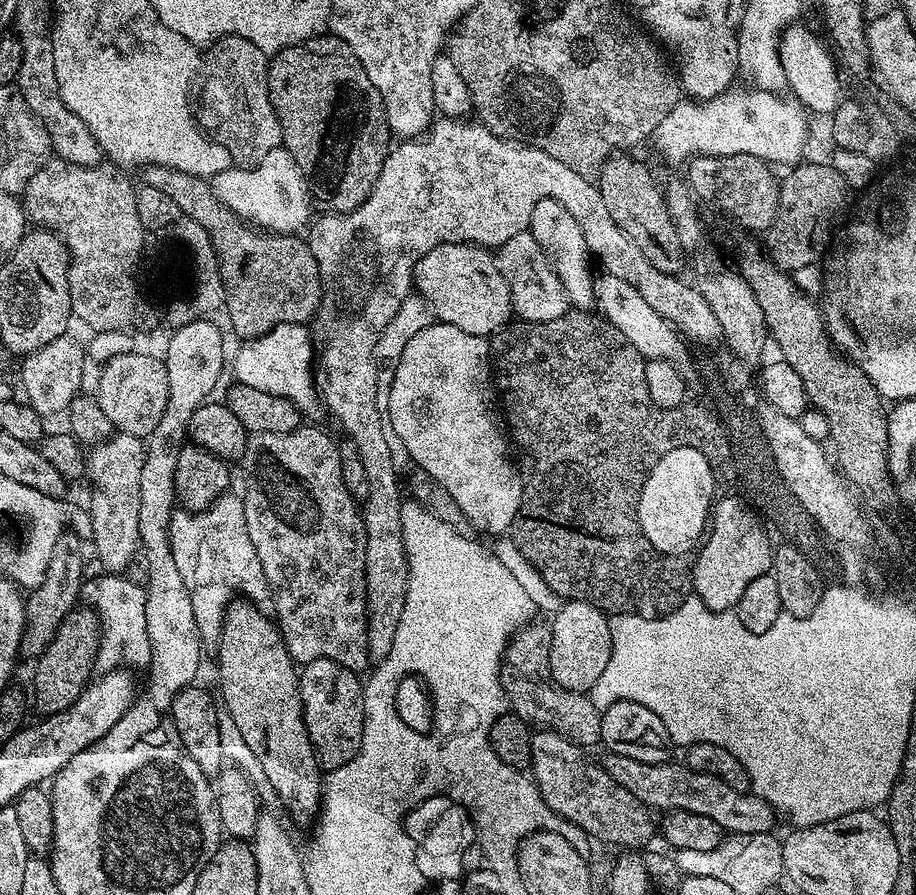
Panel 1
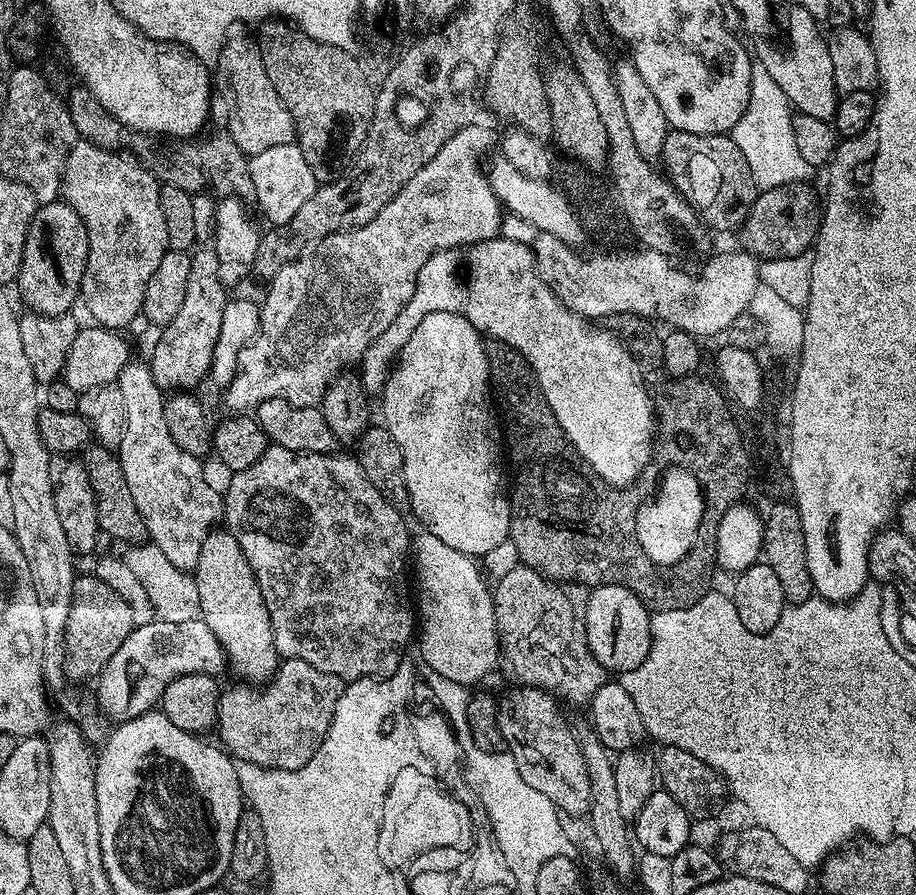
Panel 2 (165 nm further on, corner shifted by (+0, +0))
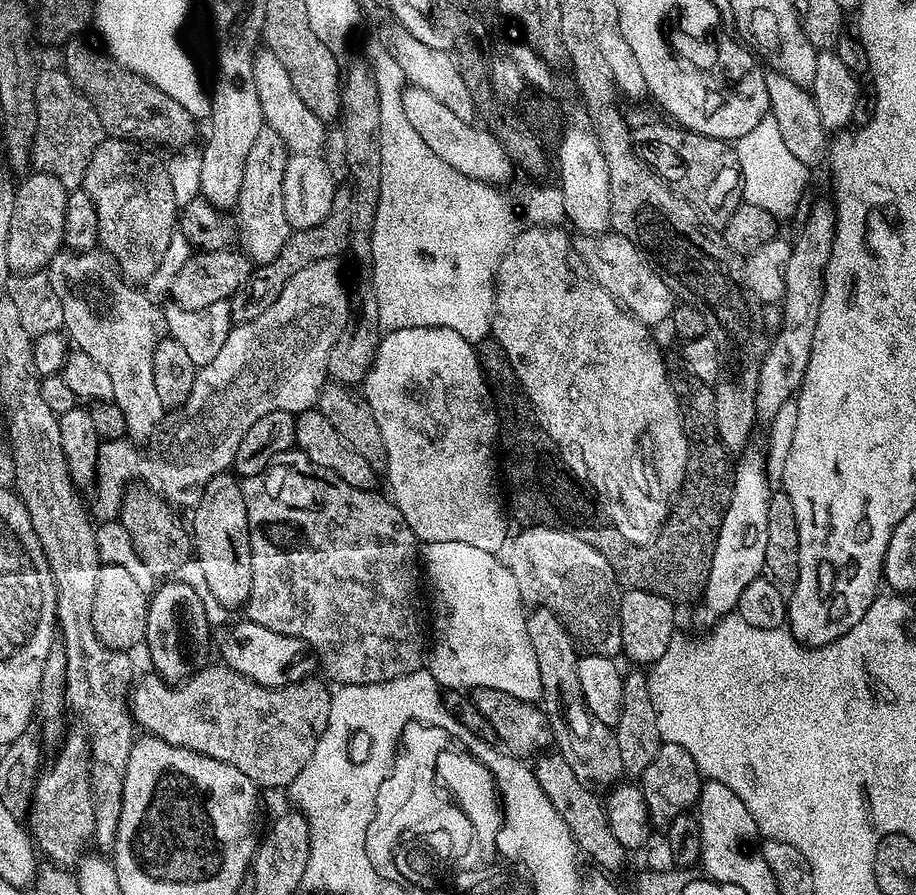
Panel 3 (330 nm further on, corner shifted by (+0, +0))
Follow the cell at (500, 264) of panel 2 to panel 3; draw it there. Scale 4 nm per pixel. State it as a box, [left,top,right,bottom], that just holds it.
[491,226,684,542]

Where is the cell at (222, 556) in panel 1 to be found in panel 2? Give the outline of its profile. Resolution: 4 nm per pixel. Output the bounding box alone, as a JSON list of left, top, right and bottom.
[118,362,224,573]

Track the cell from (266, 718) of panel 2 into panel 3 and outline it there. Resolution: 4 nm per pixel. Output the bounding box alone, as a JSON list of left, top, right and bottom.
[130,663,332,789]

